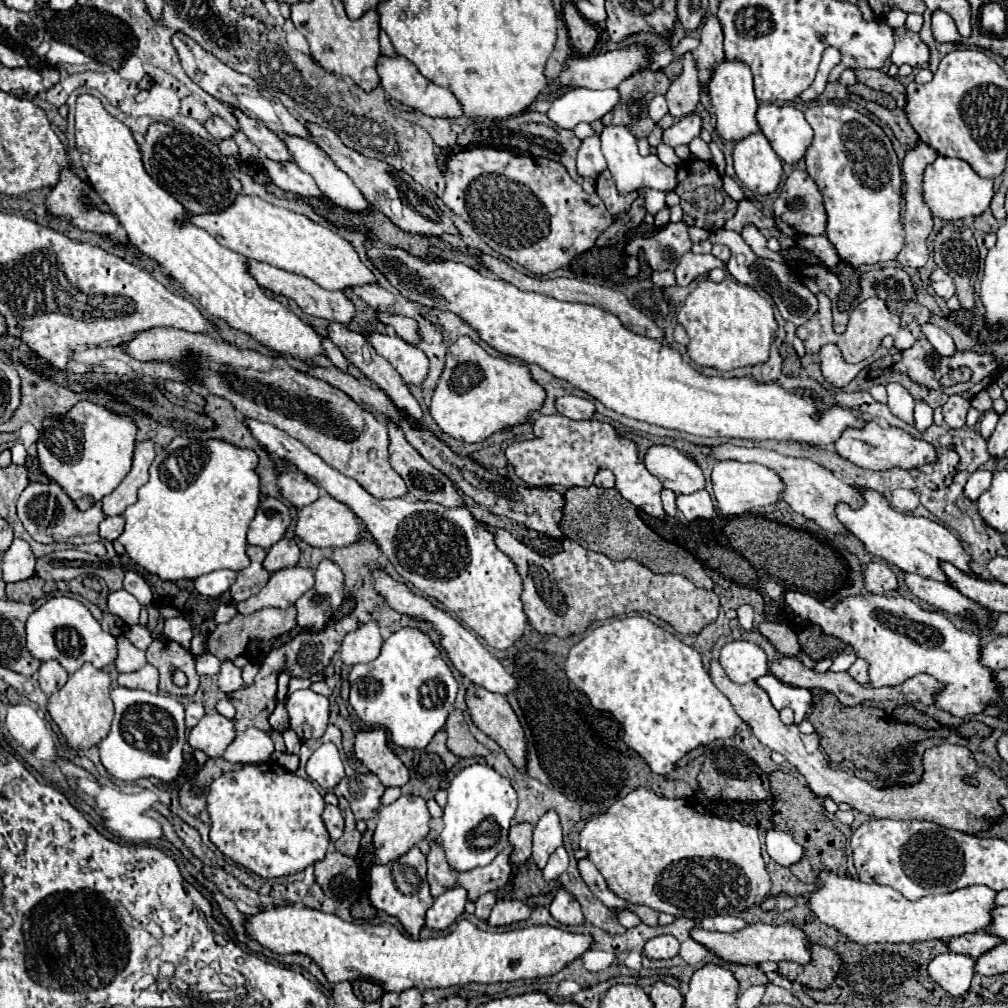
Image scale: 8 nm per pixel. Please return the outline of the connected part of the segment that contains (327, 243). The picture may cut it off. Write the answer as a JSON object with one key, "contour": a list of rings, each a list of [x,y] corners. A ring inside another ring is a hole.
{"contour":[[[238,194],[234,204],[220,212],[210,214],[190,214],[178,224],[190,222],[208,234],[212,234],[224,248],[238,252],[246,258],[266,262],[270,266],[282,268],[292,274],[306,276],[314,280],[318,286],[326,290],[344,290],[352,286],[364,286],[374,282],[374,274],[358,260],[356,250],[334,234],[332,230],[308,220],[302,214],[290,212],[286,208],[278,208],[268,204],[258,196]]]}

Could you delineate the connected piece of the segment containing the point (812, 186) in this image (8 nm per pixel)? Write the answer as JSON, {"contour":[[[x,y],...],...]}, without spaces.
{"contour":[[[794,170],[786,178],[774,202],[774,216],[810,236],[826,234],[826,210],[822,204],[822,194],[808,172]]]}

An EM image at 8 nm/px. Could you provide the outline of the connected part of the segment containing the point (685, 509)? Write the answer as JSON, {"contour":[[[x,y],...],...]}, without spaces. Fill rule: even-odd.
{"contour":[[[698,490],[692,494],[676,494],[676,508],[686,520],[712,518],[716,514],[714,502],[706,490]]]}

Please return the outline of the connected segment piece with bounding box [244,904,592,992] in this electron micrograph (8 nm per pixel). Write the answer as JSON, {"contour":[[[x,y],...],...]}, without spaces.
{"contour":[[[300,904],[264,908],[244,918],[246,936],[276,954],[310,956],[328,982],[354,980],[354,976],[380,984],[386,992],[408,988],[448,988],[454,984],[492,984],[522,978],[552,976],[590,948],[592,936],[572,934],[554,926],[530,926],[506,932],[484,932],[460,920],[452,932],[426,940],[412,940],[392,924],[354,924]]]}

